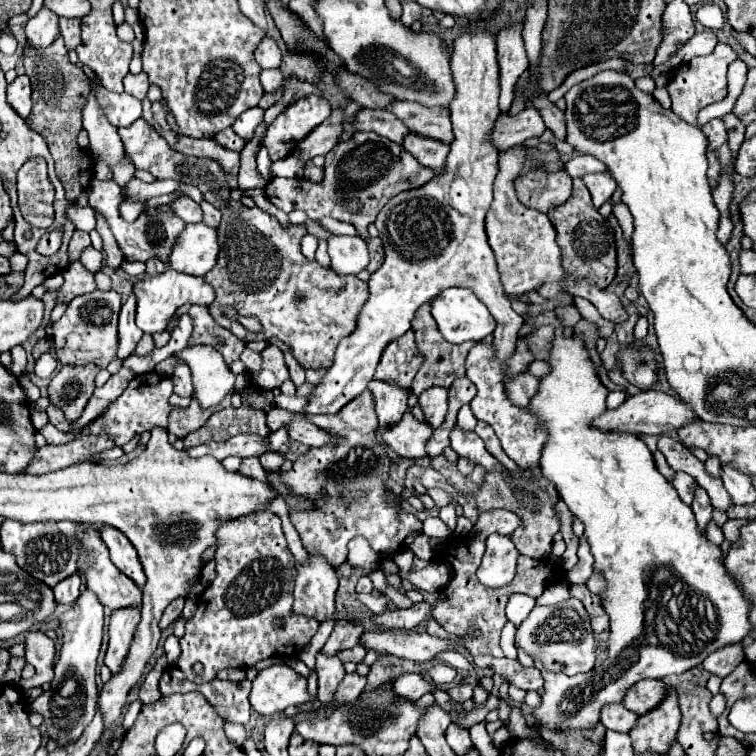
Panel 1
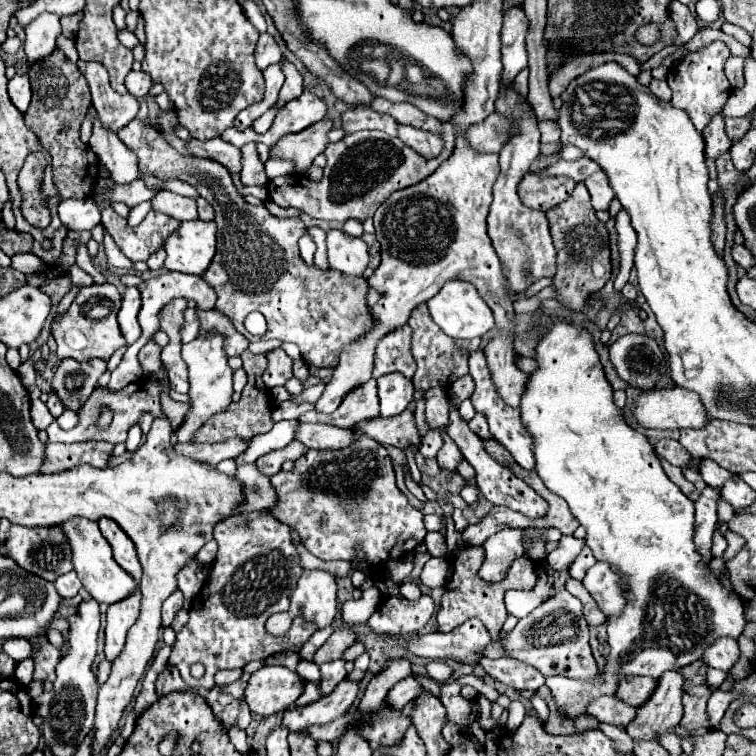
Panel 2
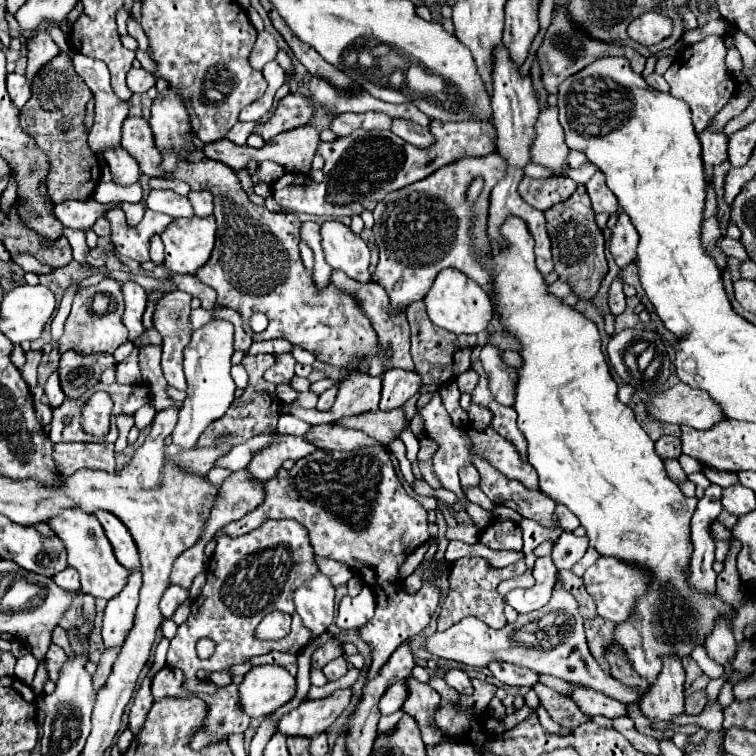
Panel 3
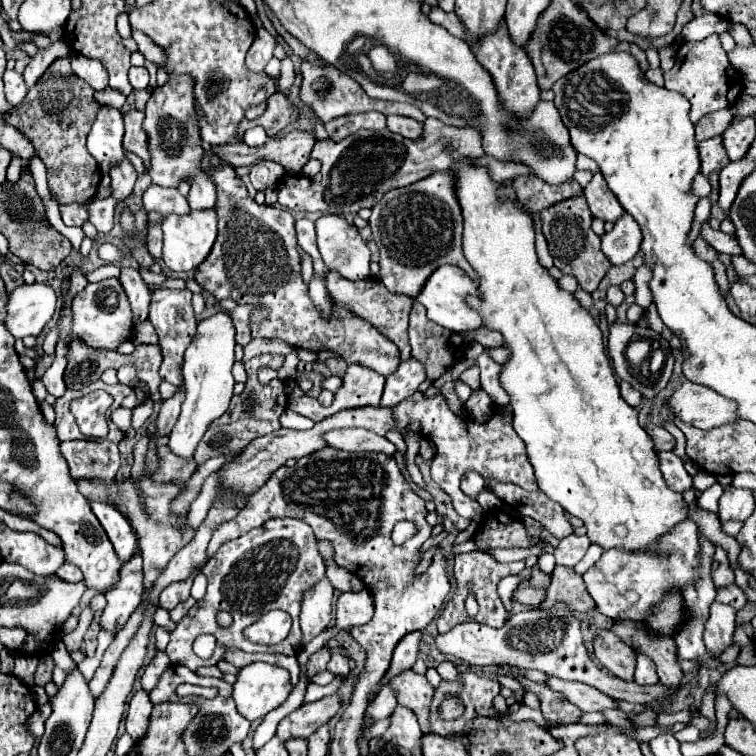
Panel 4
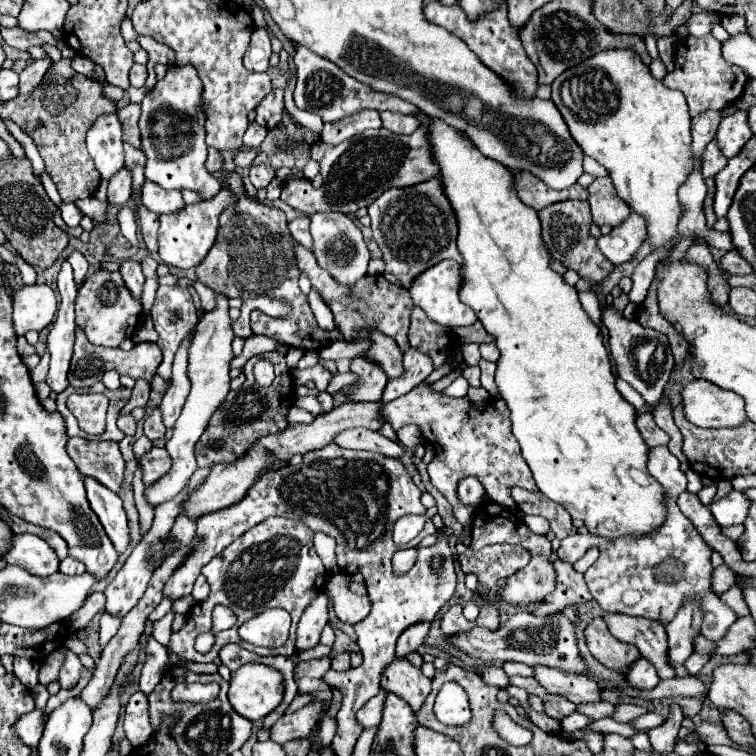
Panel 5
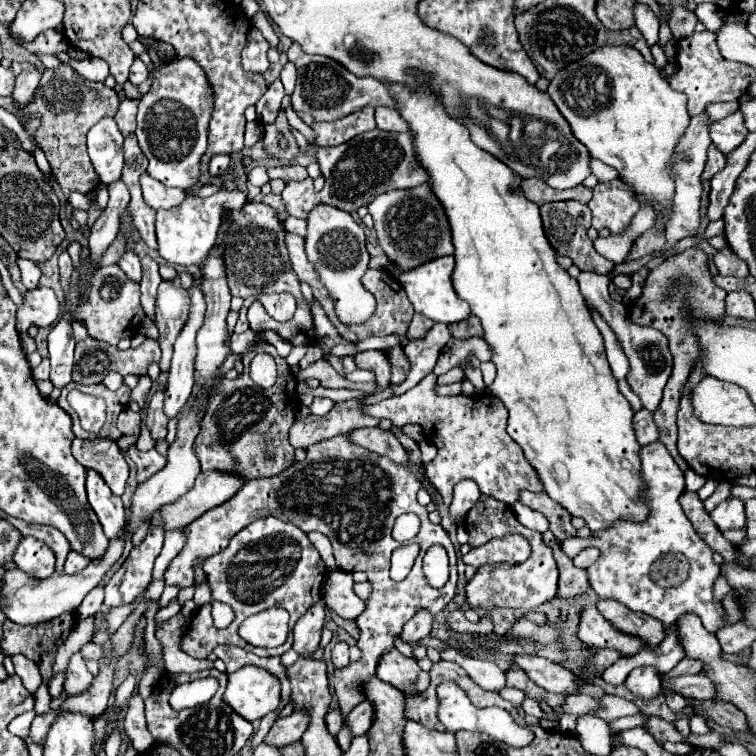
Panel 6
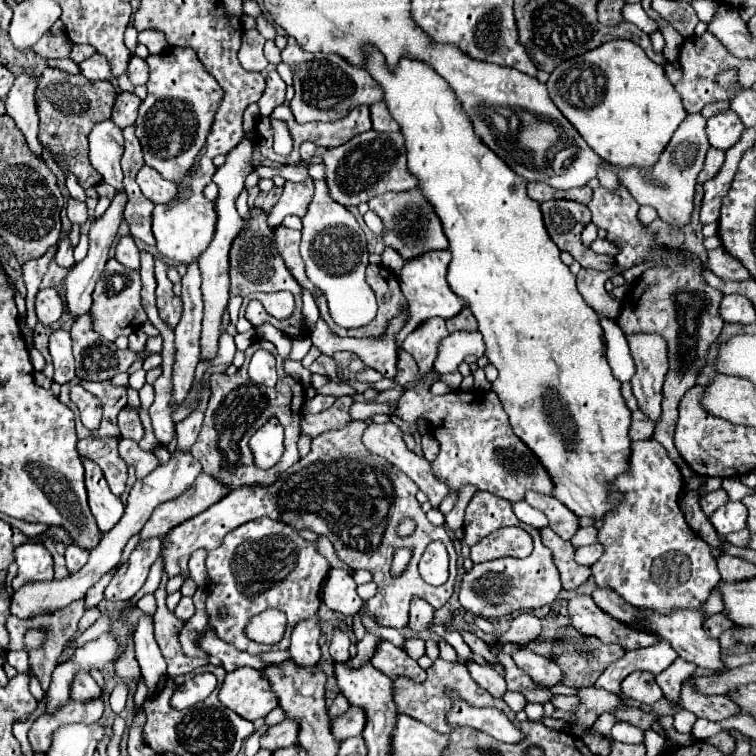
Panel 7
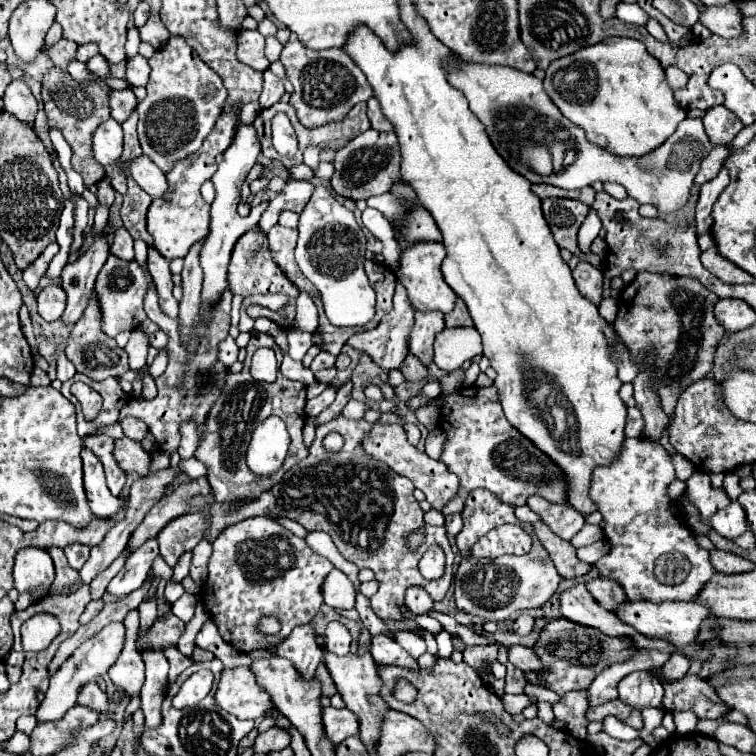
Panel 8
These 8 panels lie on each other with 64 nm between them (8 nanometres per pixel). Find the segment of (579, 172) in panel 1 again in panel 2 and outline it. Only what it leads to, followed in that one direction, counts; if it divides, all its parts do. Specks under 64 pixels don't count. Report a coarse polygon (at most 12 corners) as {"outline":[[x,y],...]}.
{"outline":[[582,156],[572,160],[558,160],[556,166],[540,174],[568,176],[584,182],[598,172],[594,160]]}

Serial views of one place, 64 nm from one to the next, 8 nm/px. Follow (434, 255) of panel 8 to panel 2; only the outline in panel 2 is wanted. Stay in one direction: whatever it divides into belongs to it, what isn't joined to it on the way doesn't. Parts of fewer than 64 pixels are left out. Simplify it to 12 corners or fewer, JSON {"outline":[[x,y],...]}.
{"outline":[[446,282],[428,300],[432,320],[456,340],[494,328],[476,288]]}

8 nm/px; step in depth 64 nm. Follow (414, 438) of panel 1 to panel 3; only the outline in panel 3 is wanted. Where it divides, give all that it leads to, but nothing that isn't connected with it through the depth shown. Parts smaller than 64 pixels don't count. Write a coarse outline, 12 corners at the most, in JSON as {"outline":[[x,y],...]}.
{"outline":[[404,410],[366,412],[340,420],[388,446],[408,426]]}

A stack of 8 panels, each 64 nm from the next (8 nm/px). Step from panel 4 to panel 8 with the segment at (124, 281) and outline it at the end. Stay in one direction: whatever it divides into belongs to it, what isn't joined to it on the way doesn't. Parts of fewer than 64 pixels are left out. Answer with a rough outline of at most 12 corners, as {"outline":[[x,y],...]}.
{"outline":[[126,228],[114,232],[110,252],[134,260],[134,238]]}

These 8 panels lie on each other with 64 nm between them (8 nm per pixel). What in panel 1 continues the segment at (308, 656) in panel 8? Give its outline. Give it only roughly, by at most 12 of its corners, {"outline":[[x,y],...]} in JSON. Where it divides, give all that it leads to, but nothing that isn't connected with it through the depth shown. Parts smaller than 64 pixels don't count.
{"outline":[[324,556],[296,562],[294,612],[334,614],[336,570]]}

